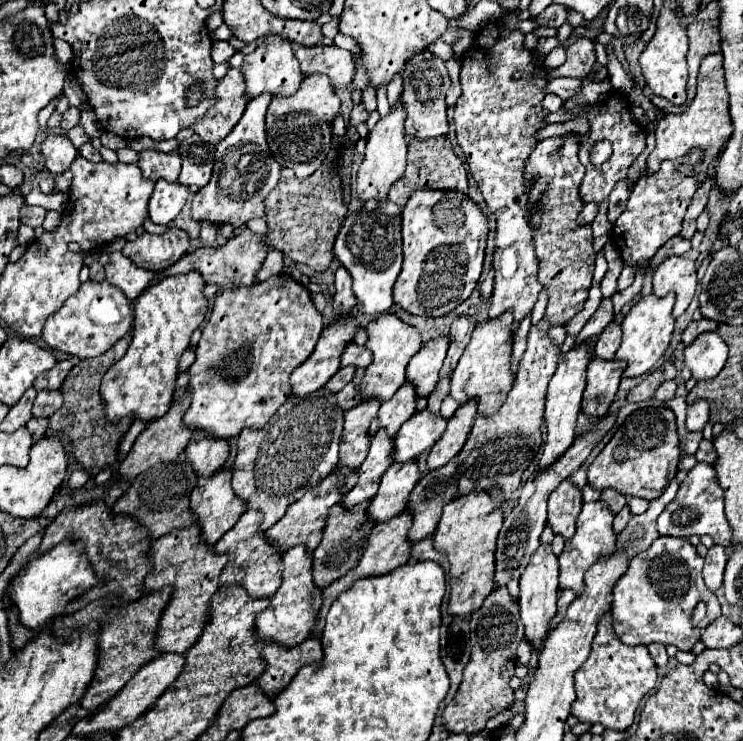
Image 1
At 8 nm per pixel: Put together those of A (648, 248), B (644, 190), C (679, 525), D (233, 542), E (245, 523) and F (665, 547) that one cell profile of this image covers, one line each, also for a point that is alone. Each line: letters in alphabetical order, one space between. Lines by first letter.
A B
C
D E
F

